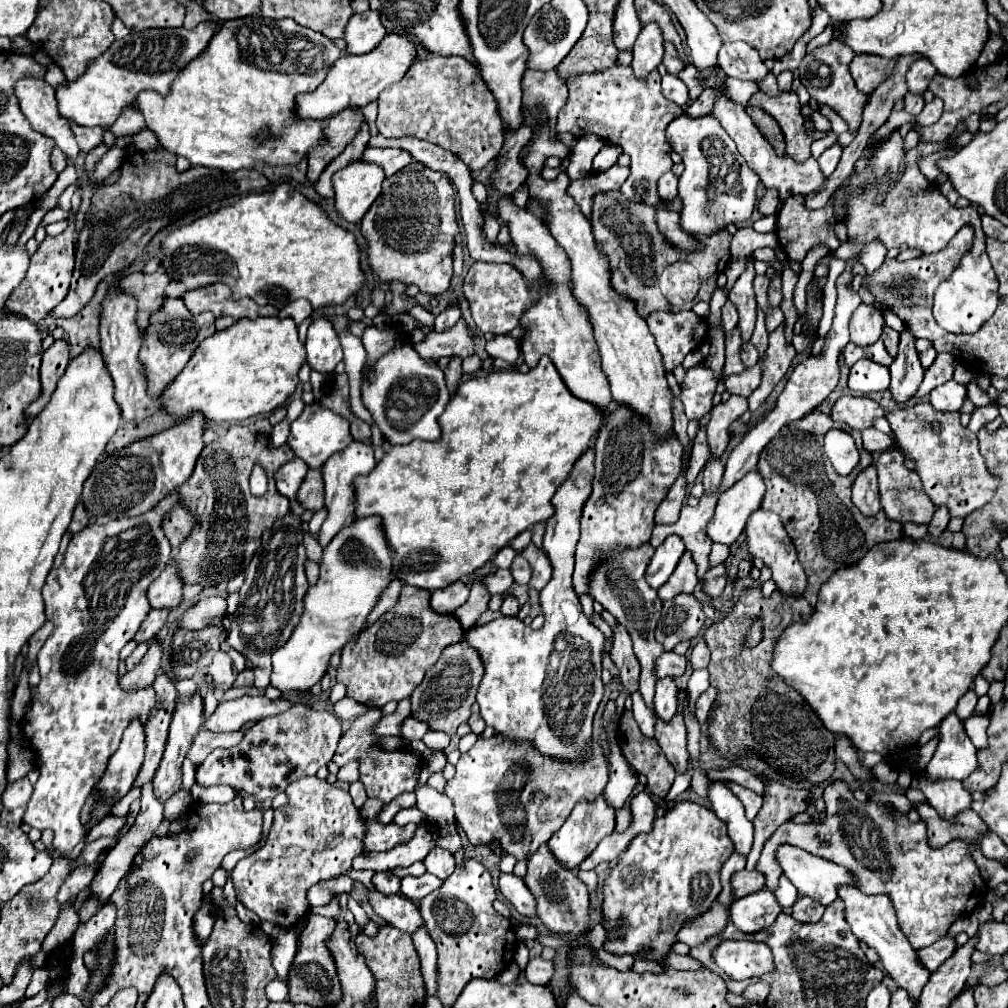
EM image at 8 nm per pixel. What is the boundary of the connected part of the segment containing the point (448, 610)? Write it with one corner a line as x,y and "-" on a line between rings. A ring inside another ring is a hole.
455,582
453,586
433,590
431,592
431,606
437,614
453,614
469,596
469,588
463,582

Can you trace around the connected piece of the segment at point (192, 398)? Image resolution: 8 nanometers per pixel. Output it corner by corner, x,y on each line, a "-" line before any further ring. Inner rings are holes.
243,318
237,320
229,330
215,332
211,338
201,342
201,346
195,350
193,358
187,362
185,370
171,382
169,390
165,390
165,396
159,400
167,408
169,414
175,414
179,418
185,418
191,410
203,410
207,420
229,420
229,422
243,422
247,418
253,418
257,414
267,414
279,408
297,388
299,384
299,370
305,362
305,346
299,340
297,324
293,318

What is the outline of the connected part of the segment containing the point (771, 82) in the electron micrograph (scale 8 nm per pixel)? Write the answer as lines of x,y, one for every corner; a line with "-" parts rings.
769,72
761,82
757,82
759,84
759,90
763,90
765,94
769,94
769,96
781,96
783,92
779,90
779,86
777,86
777,80
775,80
775,76

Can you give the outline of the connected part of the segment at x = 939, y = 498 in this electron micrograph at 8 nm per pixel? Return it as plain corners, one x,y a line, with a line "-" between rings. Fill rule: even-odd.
923,402
907,410
893,410
885,418
889,420
895,438
901,442
901,448
905,448
917,462
917,474
923,482
923,490
935,506
945,506
951,516
965,518
995,496
1001,478
991,474
987,468
985,458
979,452
977,436
971,430
961,428
959,412
939,412
929,402
-
935,420
941,422
941,434
933,434
929,430
929,422

